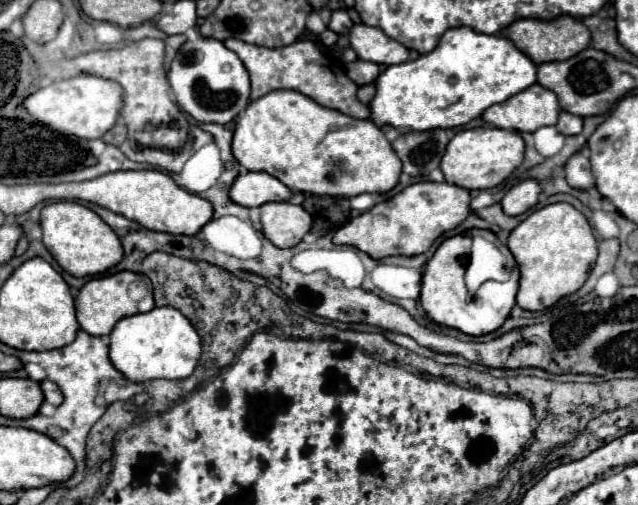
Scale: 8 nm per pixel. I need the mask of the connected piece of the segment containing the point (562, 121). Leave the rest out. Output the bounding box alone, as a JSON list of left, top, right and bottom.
[556,113,582,135]

